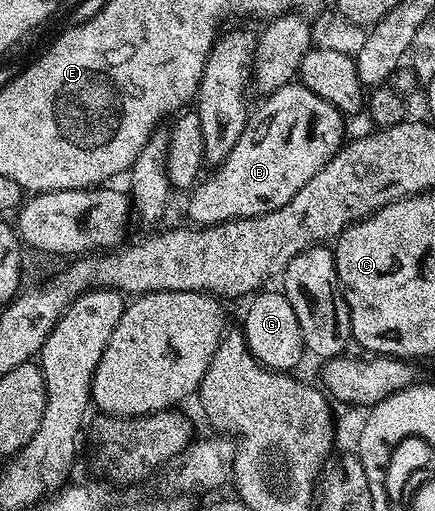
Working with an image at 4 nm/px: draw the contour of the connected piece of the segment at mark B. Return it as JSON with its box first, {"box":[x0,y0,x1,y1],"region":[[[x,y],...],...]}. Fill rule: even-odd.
{"box":[189,83,346,226],"region":[[[300,83],[279,87],[264,98],[261,106],[252,110],[249,122],[245,124],[239,143],[227,155],[227,159],[212,170],[209,178],[198,180],[189,197],[189,217],[194,226],[218,225],[224,221],[236,221],[239,217],[258,217],[283,207],[341,149],[346,140],[346,118],[331,103]]]}

